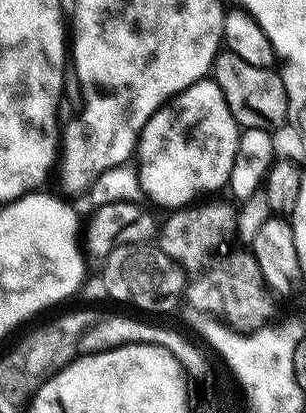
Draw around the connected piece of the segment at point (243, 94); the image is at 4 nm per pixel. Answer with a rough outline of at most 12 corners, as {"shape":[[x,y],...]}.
{"shape":[[215,54],[212,78],[239,129],[275,130],[290,103],[274,68]]}

